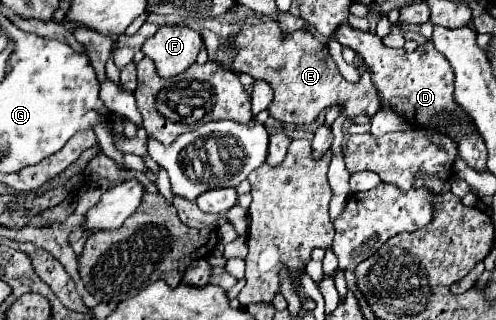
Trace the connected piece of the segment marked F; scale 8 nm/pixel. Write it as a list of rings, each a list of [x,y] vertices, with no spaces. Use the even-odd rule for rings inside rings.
[[[160,25],[142,47],[144,55],[154,59],[156,71],[162,77],[186,71],[196,61],[200,49],[202,37],[186,25]]]

